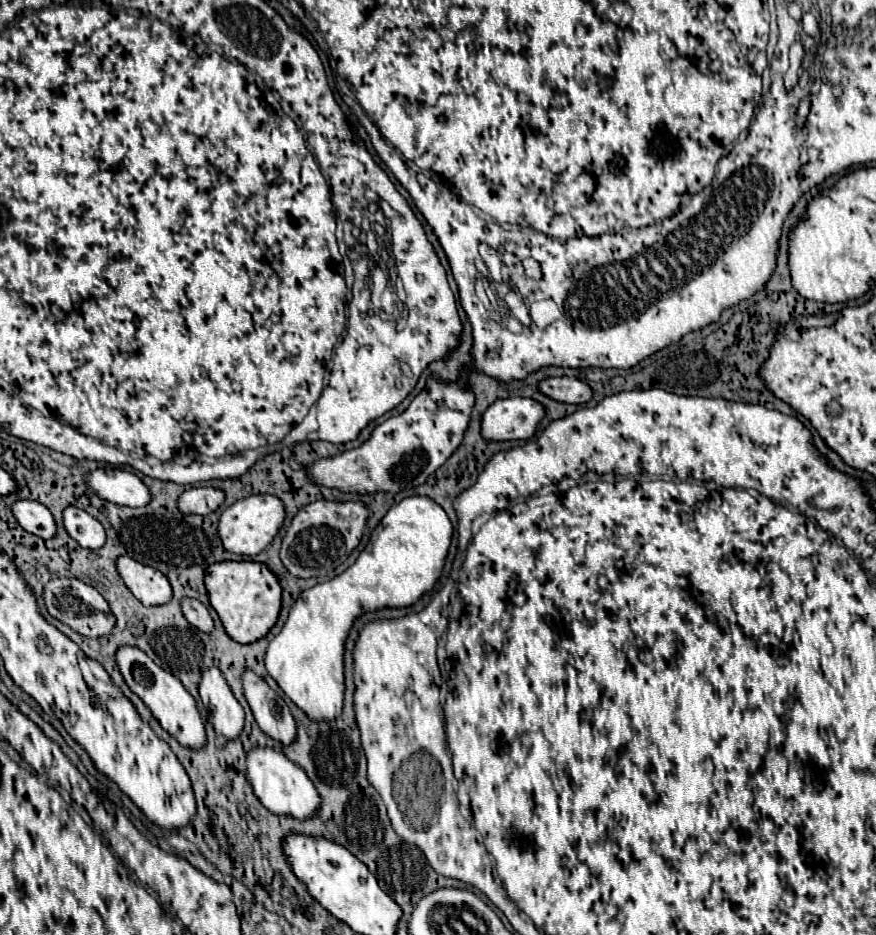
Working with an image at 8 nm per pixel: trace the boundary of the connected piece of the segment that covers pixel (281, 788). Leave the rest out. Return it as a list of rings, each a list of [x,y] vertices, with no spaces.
[[[253,747],[247,751],[245,777],[263,807],[275,815],[307,819],[307,815],[313,815],[315,807],[319,807],[319,793],[307,779],[305,771],[301,767],[295,767],[295,763],[291,763],[281,751],[273,751],[271,747]]]

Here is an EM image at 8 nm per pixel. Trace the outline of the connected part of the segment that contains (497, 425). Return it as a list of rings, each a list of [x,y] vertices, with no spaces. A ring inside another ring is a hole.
[[[499,399],[489,405],[481,417],[481,437],[485,441],[529,439],[535,433],[543,413],[543,405],[533,399]]]

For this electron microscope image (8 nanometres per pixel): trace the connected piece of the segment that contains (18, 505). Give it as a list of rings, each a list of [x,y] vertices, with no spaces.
[[[19,499],[13,503],[11,511],[13,511],[13,517],[17,519],[17,523],[21,525],[23,531],[33,533],[33,535],[43,537],[43,539],[49,539],[51,535],[55,535],[53,515],[39,501]]]

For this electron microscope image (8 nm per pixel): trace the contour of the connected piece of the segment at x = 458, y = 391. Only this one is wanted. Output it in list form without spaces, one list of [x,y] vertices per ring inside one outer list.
[[[431,379],[427,389],[411,401],[407,411],[377,425],[367,443],[337,457],[315,461],[307,467],[307,477],[317,485],[353,495],[401,493],[403,489],[423,485],[427,477],[435,473],[459,447],[469,425],[473,401],[473,395],[463,387],[463,383],[445,385]]]

